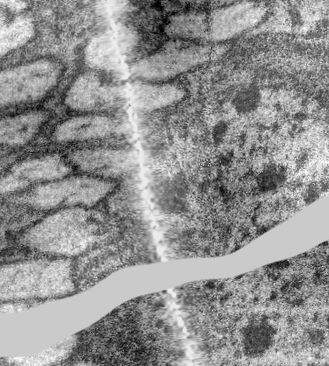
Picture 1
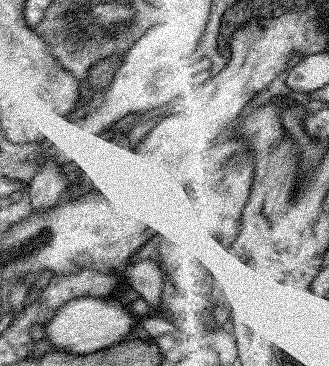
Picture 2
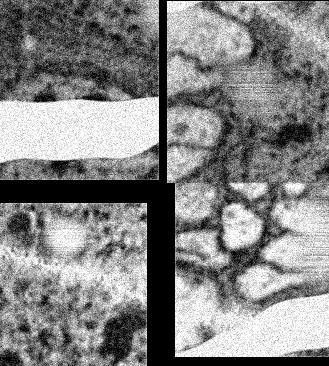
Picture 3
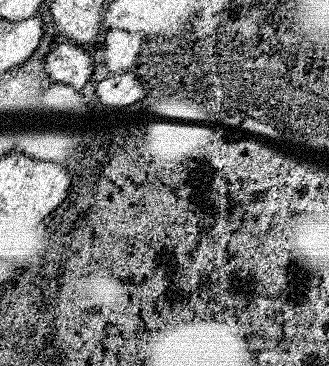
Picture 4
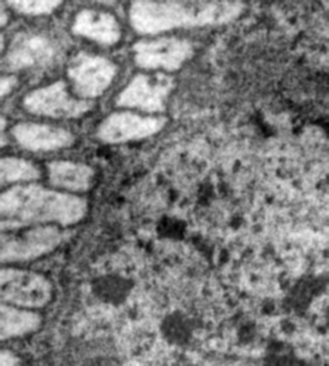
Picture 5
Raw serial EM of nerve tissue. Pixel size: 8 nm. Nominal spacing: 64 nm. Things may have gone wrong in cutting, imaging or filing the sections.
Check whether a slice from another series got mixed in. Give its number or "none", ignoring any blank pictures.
2

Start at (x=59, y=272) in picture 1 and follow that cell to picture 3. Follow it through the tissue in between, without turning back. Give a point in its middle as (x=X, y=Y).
(x=185, y=124)

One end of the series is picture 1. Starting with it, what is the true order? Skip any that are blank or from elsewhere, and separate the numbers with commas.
1, 5, 3, 4

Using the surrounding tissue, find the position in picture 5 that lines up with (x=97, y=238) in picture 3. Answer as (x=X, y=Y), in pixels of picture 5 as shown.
(x=284, y=198)

